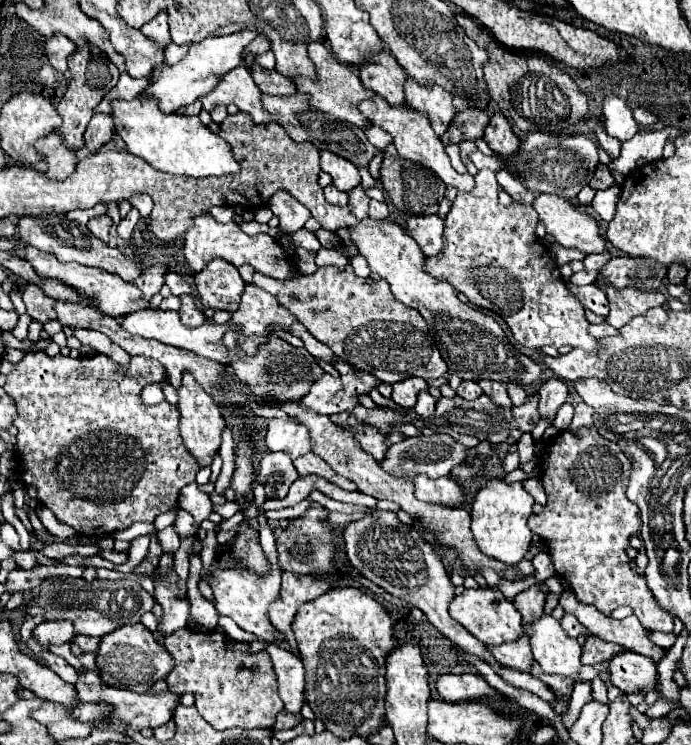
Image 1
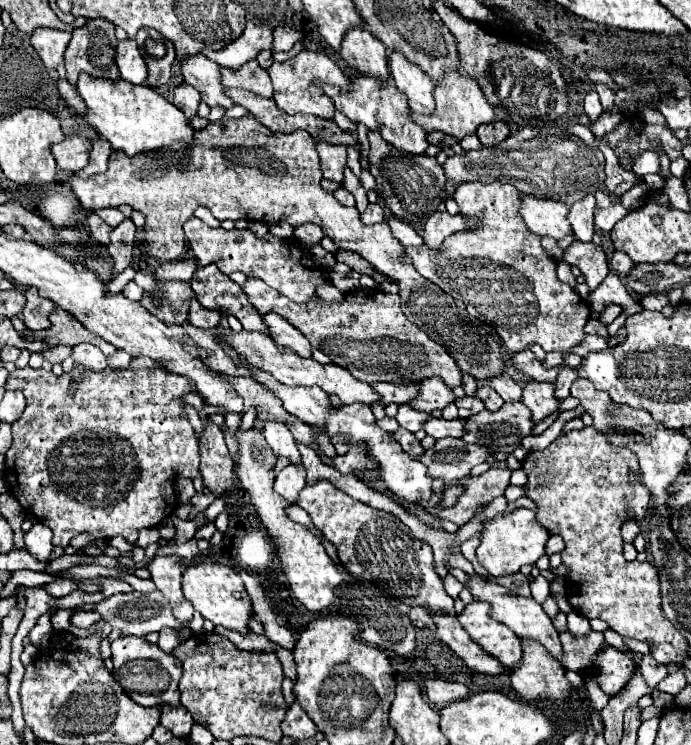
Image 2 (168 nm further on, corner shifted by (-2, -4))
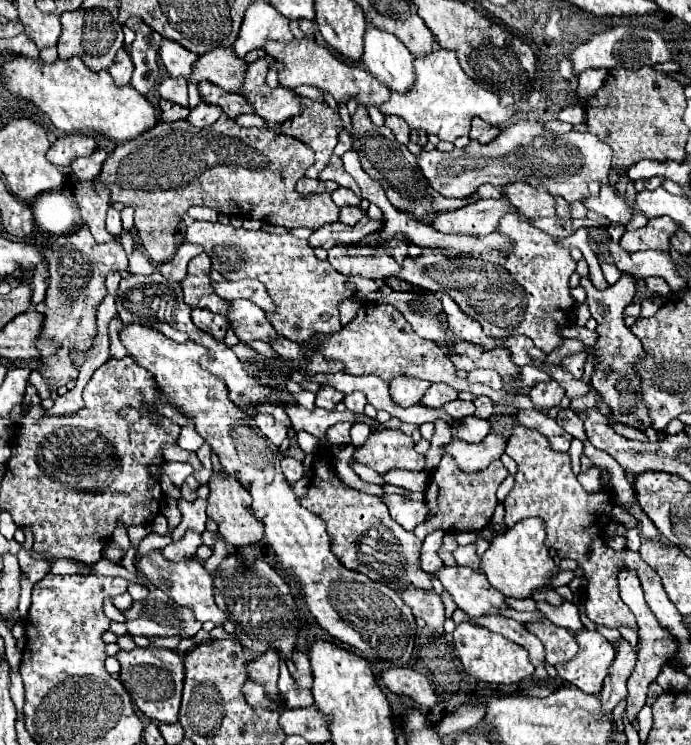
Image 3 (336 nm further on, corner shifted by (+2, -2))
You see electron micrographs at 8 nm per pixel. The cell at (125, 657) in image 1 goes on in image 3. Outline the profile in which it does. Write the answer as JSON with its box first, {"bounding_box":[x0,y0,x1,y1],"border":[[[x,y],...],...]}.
{"bounding_box":[118,648,184,724],"border":[[[134,648],[132,652],[118,652],[118,662],[122,666],[120,682],[128,690],[136,708],[152,720],[174,724],[178,722],[178,708],[184,684],[184,658],[176,650],[162,648]]]}

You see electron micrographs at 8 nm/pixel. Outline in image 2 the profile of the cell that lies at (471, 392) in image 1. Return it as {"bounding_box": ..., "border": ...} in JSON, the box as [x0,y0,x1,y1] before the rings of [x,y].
{"bounding_box":[454,396,484,418],"border":[[[464,396],[464,398],[456,398],[454,402],[458,406],[458,416],[460,418],[468,418],[468,416],[484,410],[484,402],[478,396]]]}

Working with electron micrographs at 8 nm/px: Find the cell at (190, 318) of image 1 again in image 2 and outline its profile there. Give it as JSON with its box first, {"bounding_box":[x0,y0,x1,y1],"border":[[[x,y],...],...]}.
{"bounding_box":[188,298,220,328],"border":[[[196,298],[190,300],[190,312],[188,312],[188,322],[196,324],[198,328],[214,328],[220,322],[220,312],[216,310],[208,310],[204,306],[200,306],[200,302]]]}

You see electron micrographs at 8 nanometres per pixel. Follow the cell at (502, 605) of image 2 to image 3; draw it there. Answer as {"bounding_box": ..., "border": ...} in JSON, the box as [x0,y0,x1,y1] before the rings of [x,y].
{"bounding_box":[432,566,506,618],"border":[[[442,566],[432,576],[442,582],[456,606],[470,618],[500,614],[500,608],[506,608],[504,596],[498,590],[492,590],[482,572],[472,572],[470,568],[462,566]]]}

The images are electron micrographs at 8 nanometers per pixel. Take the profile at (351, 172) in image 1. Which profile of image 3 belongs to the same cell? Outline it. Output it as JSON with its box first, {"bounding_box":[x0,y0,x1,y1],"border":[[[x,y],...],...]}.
{"bounding_box":[280,98,342,172],"border":[[[302,98],[302,112],[286,120],[280,128],[280,134],[288,134],[310,146],[316,154],[312,166],[314,172],[322,172],[332,156],[332,150],[338,142],[338,132],[342,130],[342,120],[336,110],[326,102]]]}

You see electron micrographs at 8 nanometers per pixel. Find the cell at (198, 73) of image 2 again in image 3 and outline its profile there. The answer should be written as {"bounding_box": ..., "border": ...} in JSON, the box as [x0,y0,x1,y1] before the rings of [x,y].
{"bounding_box":[158,38,198,78],"border":[[[162,38],[158,56],[160,56],[162,64],[166,66],[166,70],[176,78],[178,76],[188,78],[188,74],[192,72],[192,62],[198,58],[194,52],[186,50],[182,44],[176,44],[168,38]]]}

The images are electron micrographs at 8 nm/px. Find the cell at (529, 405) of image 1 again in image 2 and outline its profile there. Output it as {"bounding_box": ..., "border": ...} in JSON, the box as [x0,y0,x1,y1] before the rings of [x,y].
{"bounding_box":[522,382,560,424],"border":[[[530,382],[524,388],[522,404],[532,412],[534,424],[542,422],[546,416],[550,416],[558,410],[560,402],[554,398],[552,388],[554,388],[554,384],[550,384],[550,382]]]}

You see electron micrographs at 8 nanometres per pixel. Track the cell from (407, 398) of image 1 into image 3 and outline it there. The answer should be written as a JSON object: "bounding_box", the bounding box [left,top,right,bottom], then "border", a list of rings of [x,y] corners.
{"bounding_box":[422,384,458,408],"border":[[[432,384],[424,398],[422,398],[422,404],[424,406],[432,406],[432,408],[442,408],[446,402],[450,400],[456,400],[458,398],[458,392],[454,388],[450,388],[448,384]]]}

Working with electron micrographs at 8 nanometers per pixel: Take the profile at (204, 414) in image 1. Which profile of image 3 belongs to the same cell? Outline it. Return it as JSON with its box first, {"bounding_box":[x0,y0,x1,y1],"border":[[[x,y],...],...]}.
{"bounding_box":[208,474,264,548],"border":[[[218,474],[212,476],[210,486],[210,498],[208,498],[208,518],[212,518],[218,524],[218,534],[224,538],[224,542],[230,548],[244,548],[244,546],[256,546],[262,544],[264,538],[264,530],[260,526],[260,520],[254,518],[252,514],[252,498],[248,494],[248,490],[244,490],[244,486],[240,486],[240,482],[236,482],[236,478],[222,478]]]}

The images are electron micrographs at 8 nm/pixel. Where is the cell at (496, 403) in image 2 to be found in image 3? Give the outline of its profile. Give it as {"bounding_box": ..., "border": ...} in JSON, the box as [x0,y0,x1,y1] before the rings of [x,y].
{"bounding_box":[474,396,494,420],"border":[[[478,396],[478,398],[474,400],[474,404],[476,404],[476,412],[474,412],[476,418],[484,418],[484,420],[492,418],[492,414],[494,414],[494,404],[492,404],[490,398]]]}

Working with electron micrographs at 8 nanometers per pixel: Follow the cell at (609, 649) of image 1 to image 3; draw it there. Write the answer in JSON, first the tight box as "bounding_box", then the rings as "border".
{"bounding_box":[524,620,576,664],"border":[[[534,620],[534,622],[526,622],[524,628],[534,634],[536,638],[540,638],[540,642],[544,644],[546,650],[546,662],[548,664],[558,664],[558,662],[568,662],[572,660],[572,656],[576,656],[576,640],[574,634],[566,628],[558,628],[548,620]]]}

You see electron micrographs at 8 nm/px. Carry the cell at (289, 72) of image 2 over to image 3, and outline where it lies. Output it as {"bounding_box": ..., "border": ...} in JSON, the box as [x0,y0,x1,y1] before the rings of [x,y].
{"bounding_box":[236,58,300,128],"border":[[[258,58],[252,64],[248,64],[244,84],[236,92],[248,100],[248,104],[254,108],[254,114],[260,116],[268,128],[274,128],[276,124],[284,122],[284,118],[292,118],[300,106],[300,96],[296,96],[292,90],[278,86],[268,88],[264,78],[268,72],[268,60]]]}

